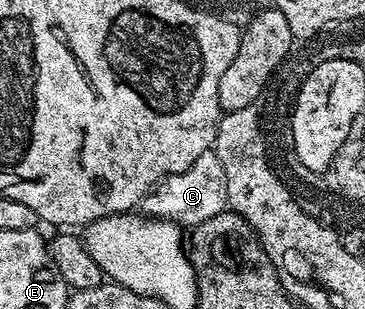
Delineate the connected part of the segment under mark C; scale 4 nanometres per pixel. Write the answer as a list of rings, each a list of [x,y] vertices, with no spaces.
[[[215,151],[204,152],[202,158],[198,158],[198,162],[194,162],[194,166],[173,176],[165,176],[144,197],[142,208],[149,217],[171,220],[172,223],[181,226],[195,226],[206,222],[206,218],[214,218],[214,214],[222,214],[226,211],[228,208],[226,170],[220,159],[217,158]]]

